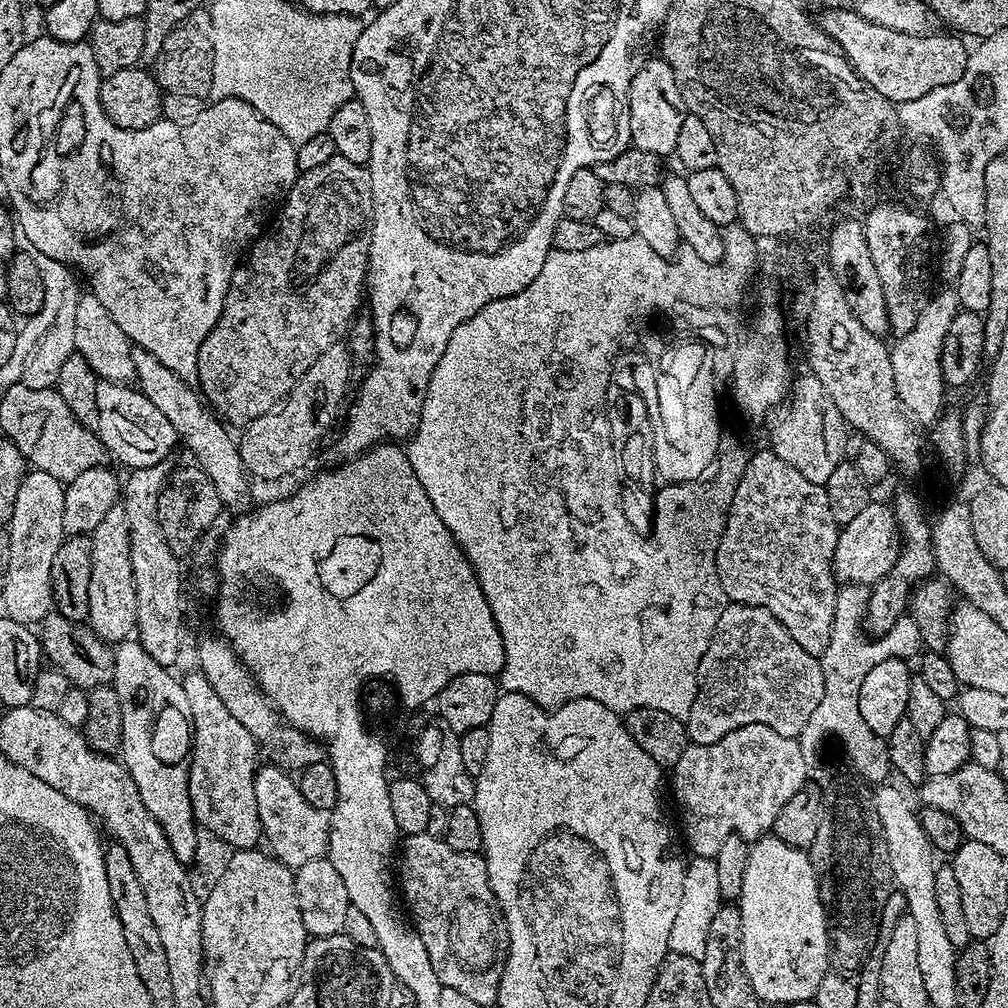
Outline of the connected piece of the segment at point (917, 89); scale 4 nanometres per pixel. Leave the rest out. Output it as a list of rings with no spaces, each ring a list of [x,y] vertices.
[[[832,8],[818,17],[818,25],[837,46],[837,49],[846,59],[848,65],[866,88],[872,88],[882,98],[899,106],[909,104],[912,100],[920,100],[930,90],[938,90],[943,84],[949,84],[959,76],[964,68],[966,59],[965,41],[959,35],[928,36],[919,32],[899,32],[898,30],[886,30],[884,26],[871,24],[868,20],[857,15],[854,10],[848,12],[844,8]]]

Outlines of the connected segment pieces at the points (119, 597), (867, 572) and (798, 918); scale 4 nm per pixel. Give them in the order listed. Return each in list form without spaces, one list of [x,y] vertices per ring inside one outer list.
[[[109,511],[90,533],[92,565],[88,590],[87,627],[105,644],[112,646],[129,639],[136,631],[136,595],[130,570],[128,531],[119,511]]]
[[[875,502],[865,504],[863,510],[849,524],[843,525],[838,533],[837,544],[831,551],[830,572],[840,579],[841,585],[871,585],[892,567],[898,555],[893,513]]]
[[[768,834],[758,839],[749,847],[748,856],[744,860],[744,873],[742,874],[742,886],[738,897],[738,907],[740,909],[740,934],[738,937],[738,959],[740,961],[740,971],[750,989],[751,995],[756,996],[764,1004],[780,1004],[786,1006],[790,1002],[802,1002],[812,1000],[816,995],[818,986],[826,978],[829,971],[828,963],[828,927],[824,922],[824,907],[820,901],[820,888],[816,885],[816,875],[812,869],[812,862],[808,859],[807,851],[794,848],[789,844],[776,839]]]

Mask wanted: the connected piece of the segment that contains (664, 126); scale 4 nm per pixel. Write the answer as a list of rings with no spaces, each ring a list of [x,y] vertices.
[[[653,58],[641,68],[639,65],[629,79],[626,97],[626,132],[632,135],[631,147],[646,150],[661,158],[671,157],[676,150],[681,115],[680,91],[668,63]]]

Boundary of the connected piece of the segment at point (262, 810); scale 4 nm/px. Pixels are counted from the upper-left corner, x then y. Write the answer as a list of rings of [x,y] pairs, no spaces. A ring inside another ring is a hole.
[[[274,764],[257,767],[253,780],[261,837],[271,855],[290,869],[301,868],[308,860],[327,853],[327,825],[321,813],[303,799],[295,779]]]

